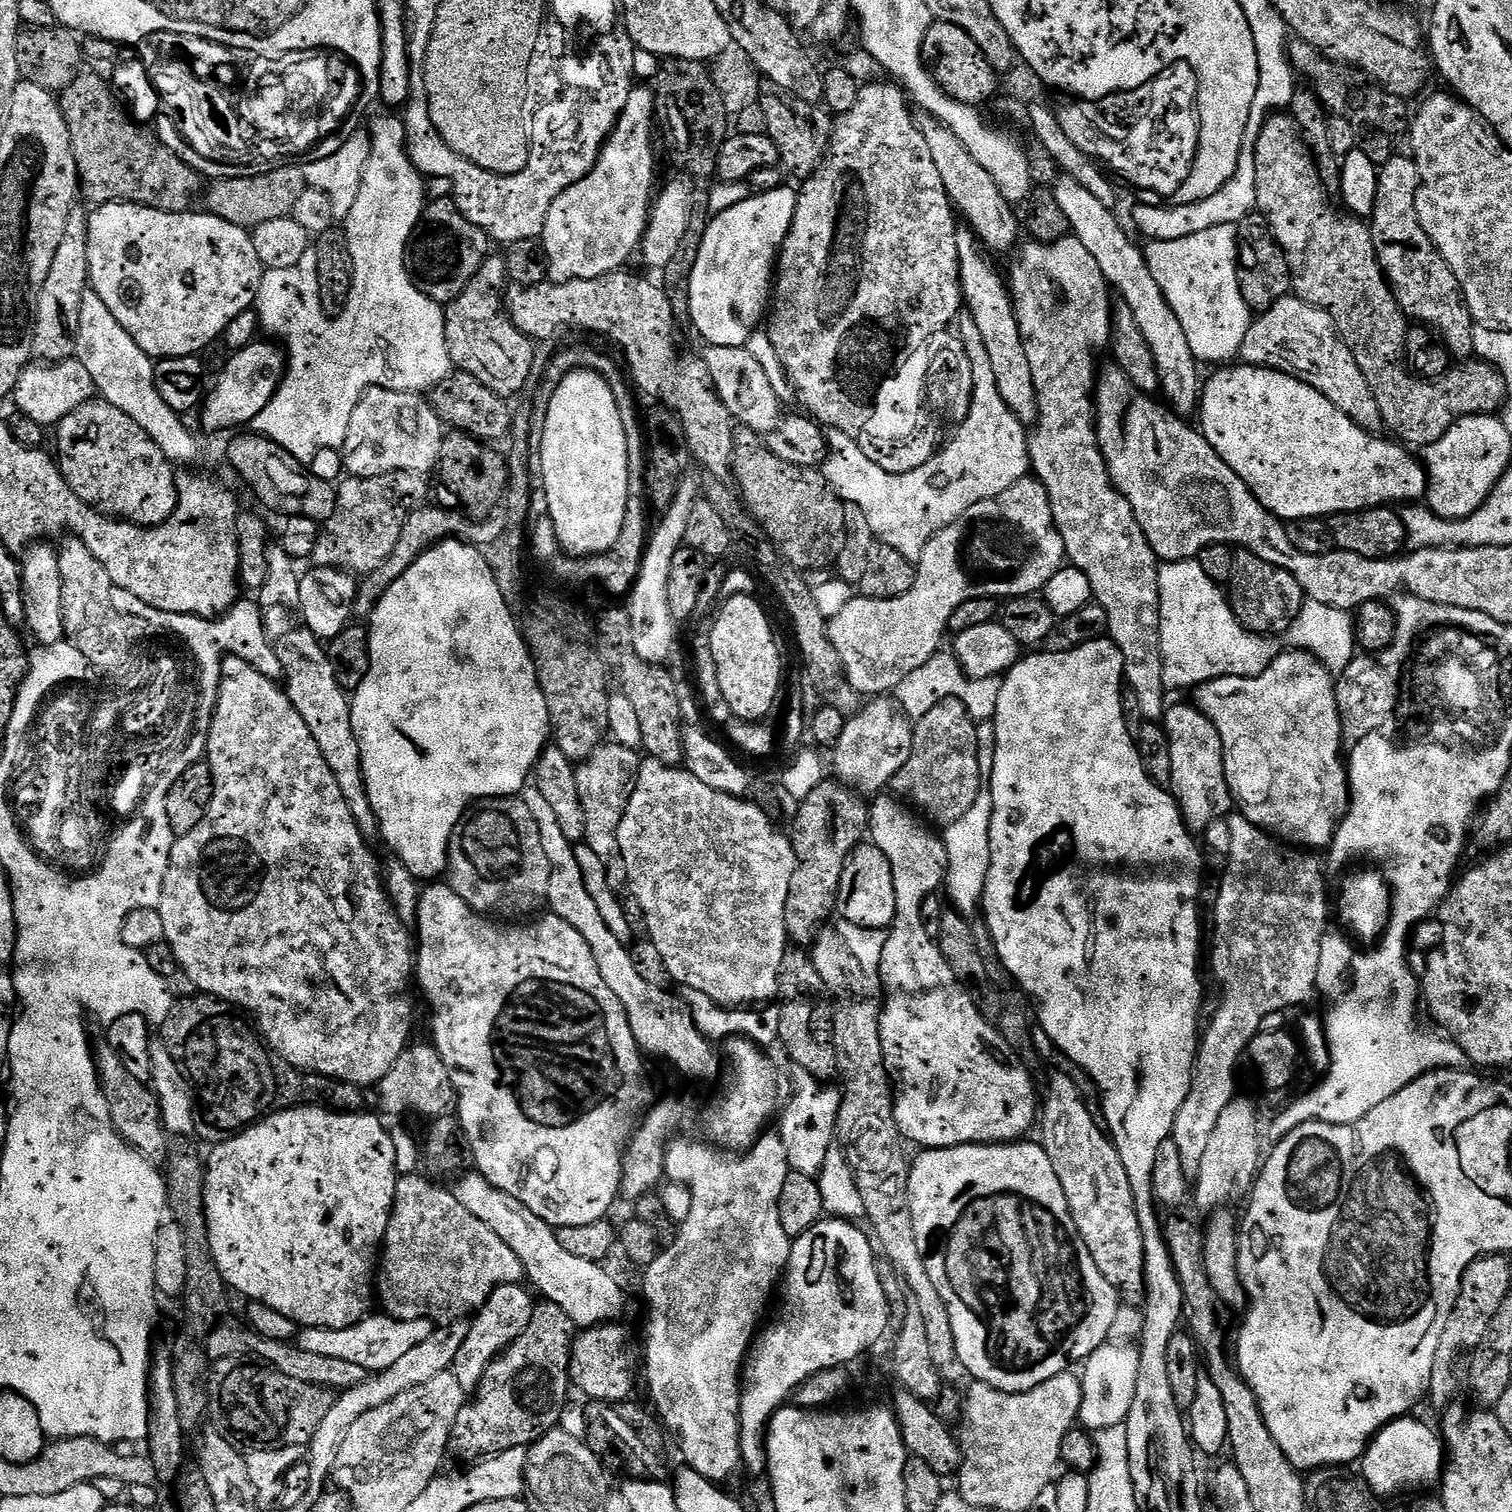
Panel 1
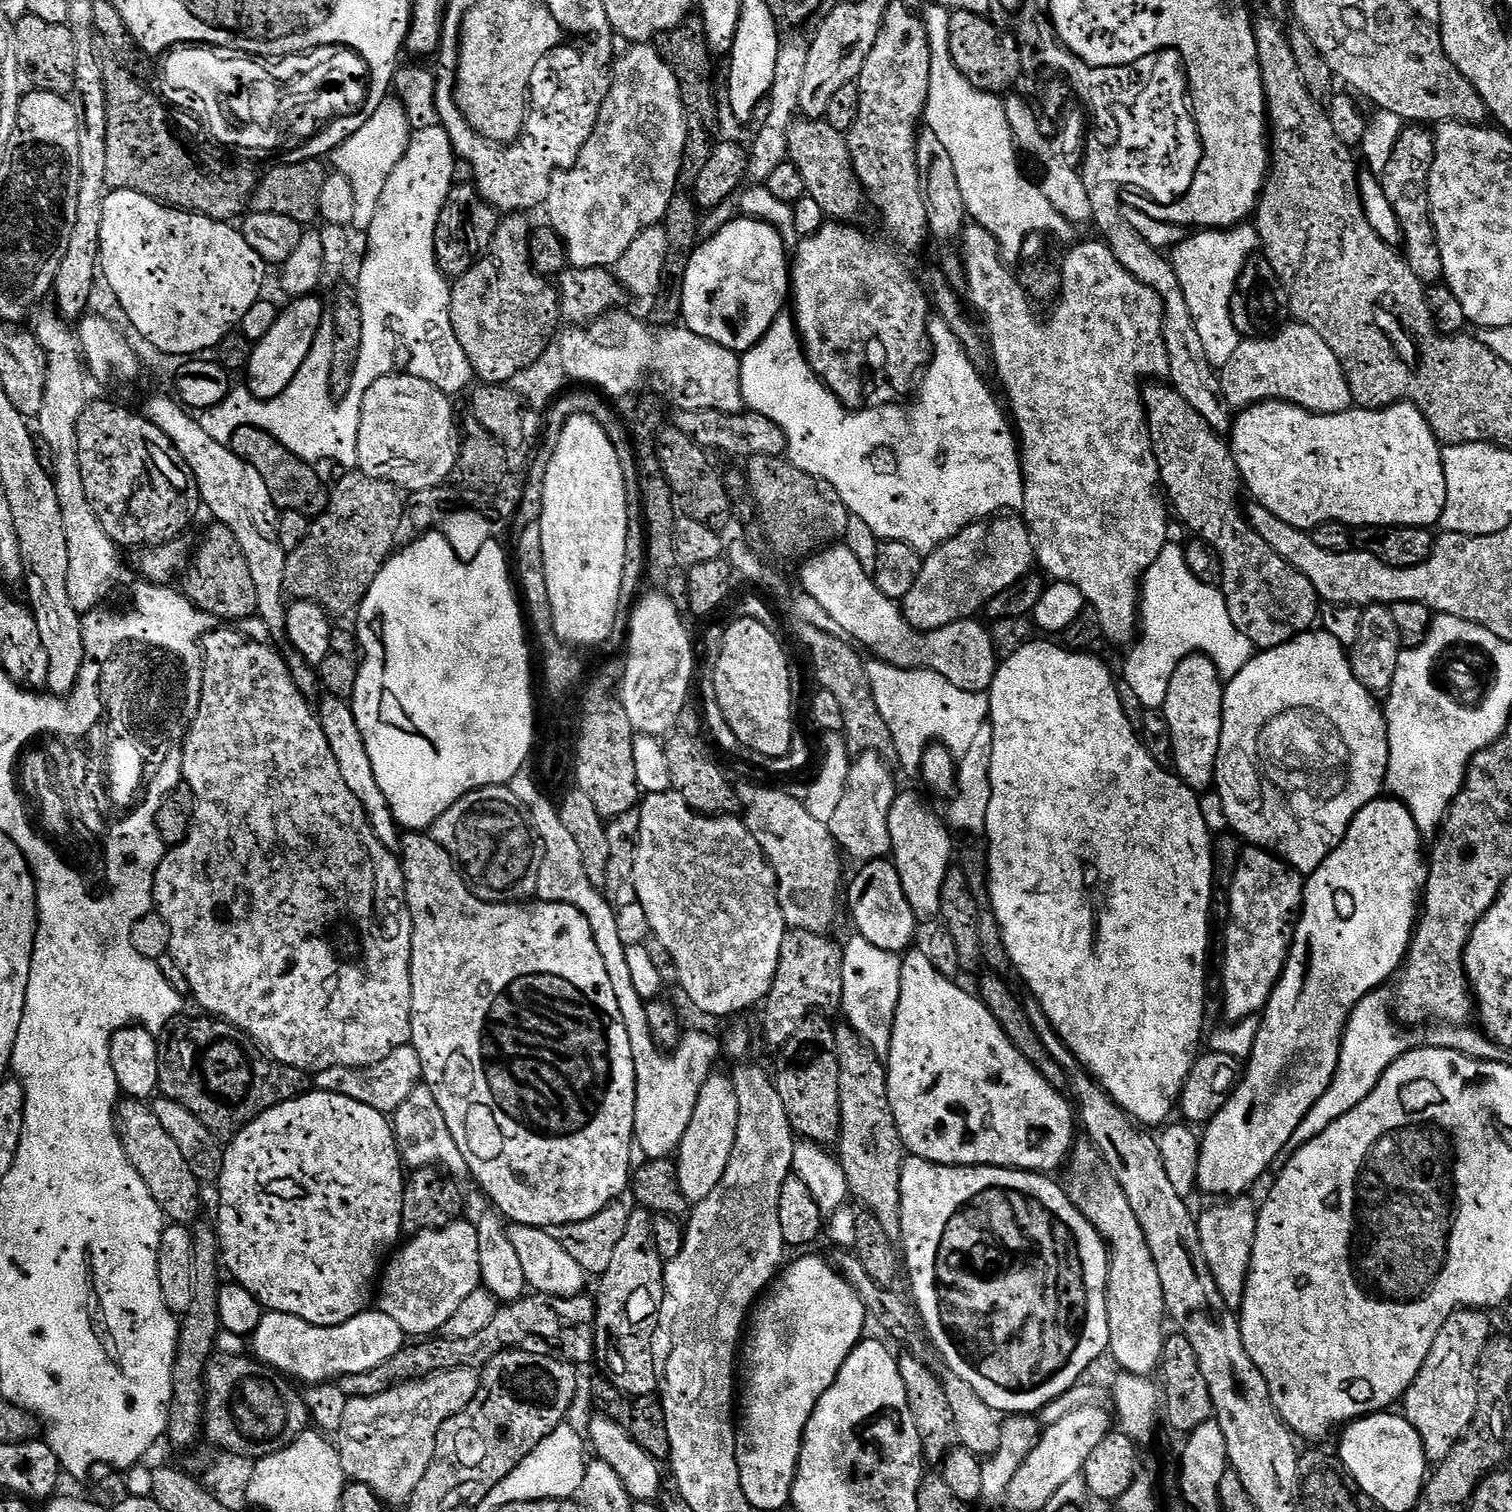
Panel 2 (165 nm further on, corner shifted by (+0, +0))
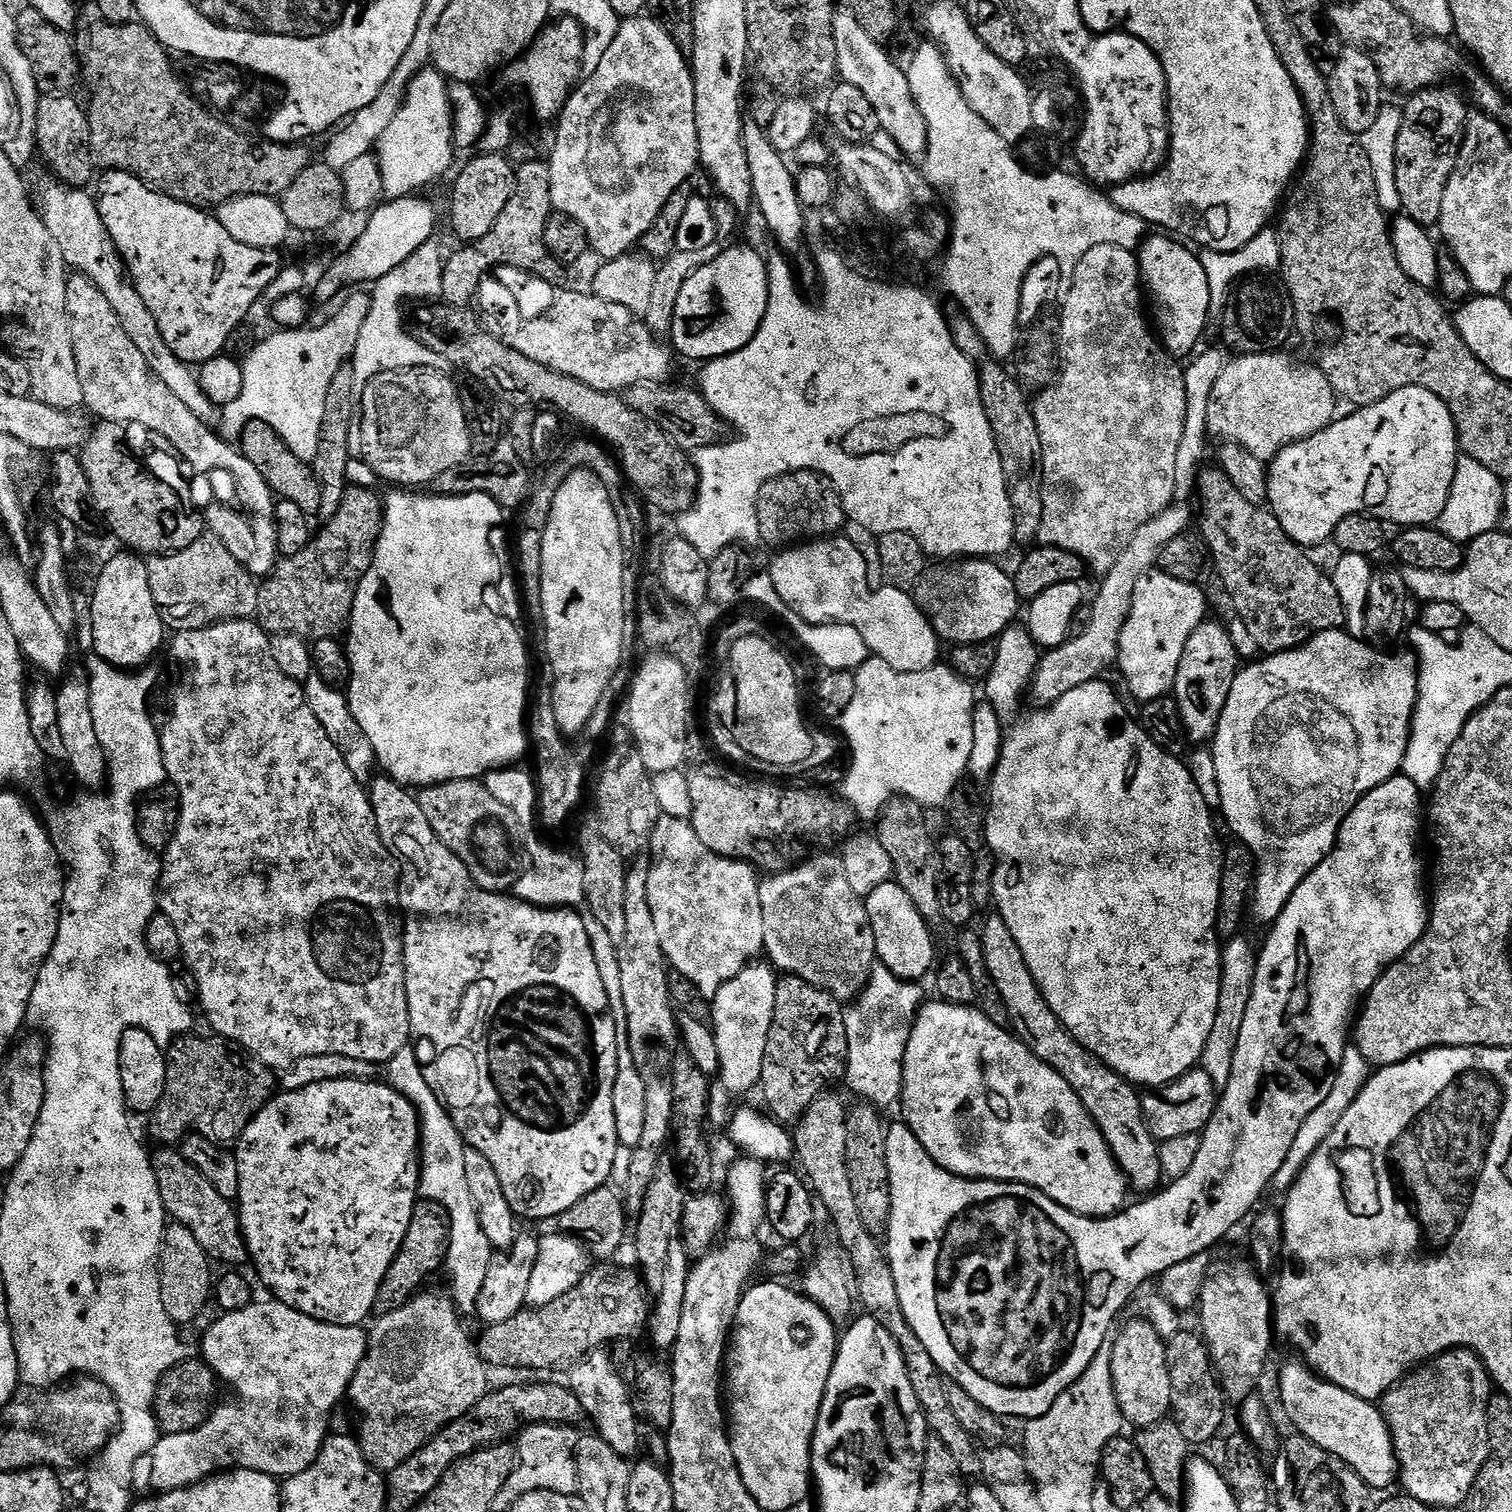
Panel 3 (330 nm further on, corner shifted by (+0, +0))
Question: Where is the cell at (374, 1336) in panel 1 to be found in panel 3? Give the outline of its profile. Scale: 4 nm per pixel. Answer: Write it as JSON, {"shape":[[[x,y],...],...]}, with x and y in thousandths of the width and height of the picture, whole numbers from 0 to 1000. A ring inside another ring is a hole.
{"shape":[[[182,858],[178,859],[178,860],[178,862],[166,861],[161,866],[159,866],[157,868],[149,868],[146,870],[146,873],[143,873],[138,877],[138,882],[135,884],[134,899],[147,915],[149,913],[156,920],[156,923],[159,926],[155,927],[154,929],[148,929],[146,931],[146,929],[141,931],[140,936],[138,937],[137,940],[134,943],[131,943],[127,947],[118,948],[117,950],[106,949],[106,953],[104,954],[99,961],[99,966],[101,966],[101,981],[103,983],[101,985],[104,987],[114,987],[118,984],[124,984],[126,981],[130,981],[132,979],[137,979],[138,976],[142,976],[149,972],[155,971],[171,972],[173,975],[179,975],[183,978],[196,976],[200,975],[200,972],[202,972],[208,968],[213,959],[215,952],[218,949],[218,945],[217,945],[217,942],[214,938],[222,933],[222,928],[225,925],[227,927],[229,924],[230,916],[232,915],[234,909],[243,892],[243,881],[238,877],[232,878],[231,877],[224,877],[223,876],[216,876],[212,873],[208,873],[192,864],[185,862]]]}

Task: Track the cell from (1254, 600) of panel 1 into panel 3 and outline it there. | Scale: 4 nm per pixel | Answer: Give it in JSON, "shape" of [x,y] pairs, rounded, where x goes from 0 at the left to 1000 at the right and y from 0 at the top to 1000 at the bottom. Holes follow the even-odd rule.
{"shape":[[[806,308],[798,310],[791,323],[794,325],[794,336],[792,354],[800,364],[804,380],[810,386],[810,392],[817,404],[817,409],[827,417],[834,432],[855,431],[856,429],[862,428],[862,424],[871,418],[890,415],[888,396],[885,396],[885,390],[882,390],[880,380],[878,378],[873,378],[872,374],[865,368],[867,367],[848,351],[848,345],[845,345],[842,339],[838,335],[827,334]]]}

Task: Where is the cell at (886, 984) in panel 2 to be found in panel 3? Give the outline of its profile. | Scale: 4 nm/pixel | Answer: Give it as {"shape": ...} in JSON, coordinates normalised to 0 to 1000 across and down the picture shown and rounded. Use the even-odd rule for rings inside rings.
{"shape":[[[580,637],[577,640],[576,646],[571,655],[567,661],[559,669],[558,678],[560,681],[560,702],[559,704],[558,718],[569,724],[577,732],[582,734],[589,732],[595,728],[597,721],[597,710],[599,692],[604,681],[606,671],[612,663],[612,659],[608,650],[594,647],[585,638]]]}

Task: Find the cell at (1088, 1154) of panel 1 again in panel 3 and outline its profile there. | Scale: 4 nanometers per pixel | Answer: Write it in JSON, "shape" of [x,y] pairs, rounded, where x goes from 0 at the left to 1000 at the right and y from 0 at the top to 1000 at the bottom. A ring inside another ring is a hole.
{"shape":[[[755,872],[747,872],[747,876],[740,880],[737,888],[734,906],[736,907],[737,922],[741,935],[747,942],[756,946],[767,942],[775,933],[774,909],[771,901],[771,886],[765,880]]]}

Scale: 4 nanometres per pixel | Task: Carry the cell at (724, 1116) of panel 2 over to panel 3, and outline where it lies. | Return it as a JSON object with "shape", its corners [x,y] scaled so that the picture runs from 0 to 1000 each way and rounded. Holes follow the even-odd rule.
{"shape":[[[498,636],[491,642],[475,657],[470,659],[471,673],[470,679],[475,692],[476,709],[475,716],[470,720],[468,743],[478,747],[482,743],[485,735],[484,725],[499,720],[504,710],[504,700],[507,700],[507,687],[509,687],[509,679],[512,676],[512,657],[514,644],[507,637]]]}

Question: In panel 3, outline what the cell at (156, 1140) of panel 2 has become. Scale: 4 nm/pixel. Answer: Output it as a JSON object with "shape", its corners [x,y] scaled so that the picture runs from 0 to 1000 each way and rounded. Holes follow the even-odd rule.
{"shape":[[[114,758],[106,759],[105,761],[101,765],[101,773],[104,779],[104,790],[107,790],[109,802],[128,816],[138,834],[144,837],[159,836],[161,833],[162,835],[165,833],[164,825],[161,823],[159,806],[154,794],[147,792],[147,790],[144,790],[144,787],[142,787],[142,784],[123,769],[121,761]]]}

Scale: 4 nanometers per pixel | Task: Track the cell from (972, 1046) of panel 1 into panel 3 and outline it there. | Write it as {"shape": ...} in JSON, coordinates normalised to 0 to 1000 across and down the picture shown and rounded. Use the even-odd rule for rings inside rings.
{"shape":[[[619,660],[612,663],[606,671],[604,676],[604,681],[602,684],[601,691],[599,692],[598,710],[597,710],[597,721],[595,729],[598,730],[597,743],[610,755],[612,763],[620,769],[626,775],[630,775],[632,778],[638,778],[640,780],[665,780],[666,783],[678,783],[700,795],[705,800],[712,802],[714,804],[722,804],[723,806],[729,806],[737,804],[747,796],[747,784],[746,780],[743,778],[743,774],[739,771],[735,762],[731,758],[731,753],[726,747],[726,745],[721,739],[718,731],[710,724],[708,716],[702,713],[692,702],[689,702],[683,697],[676,688],[672,687],[667,681],[661,681],[652,673],[652,671],[648,669],[647,666],[640,664],[626,664],[626,662]]]}

